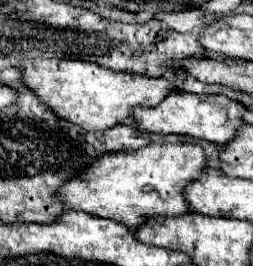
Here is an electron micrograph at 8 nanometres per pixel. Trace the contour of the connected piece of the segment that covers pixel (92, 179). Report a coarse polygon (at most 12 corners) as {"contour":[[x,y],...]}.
{"contour":[[204,149],[106,153],[58,187],[66,209],[138,227],[190,211]]}

